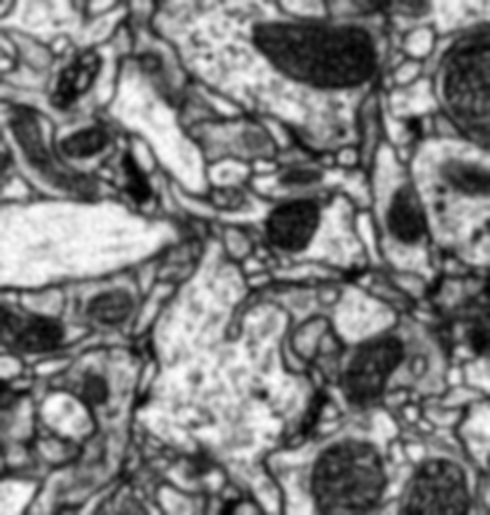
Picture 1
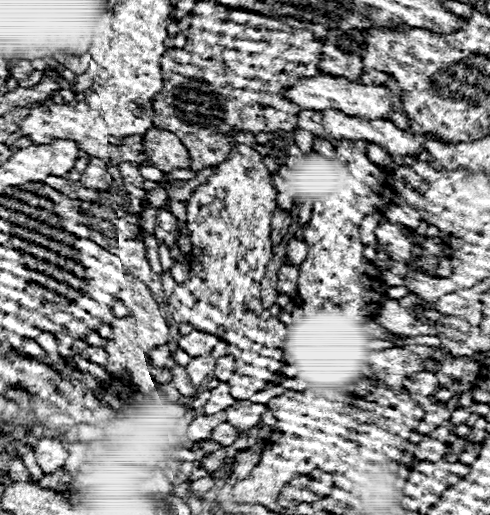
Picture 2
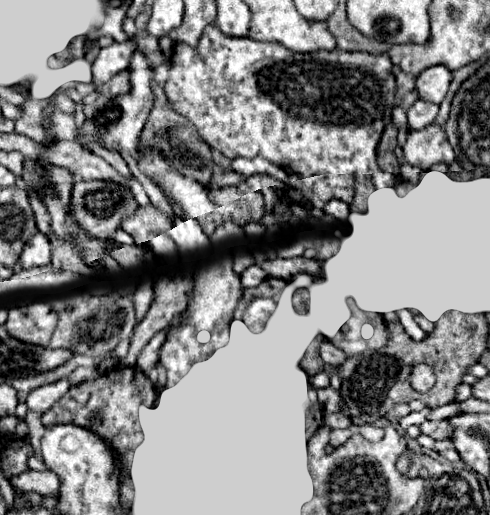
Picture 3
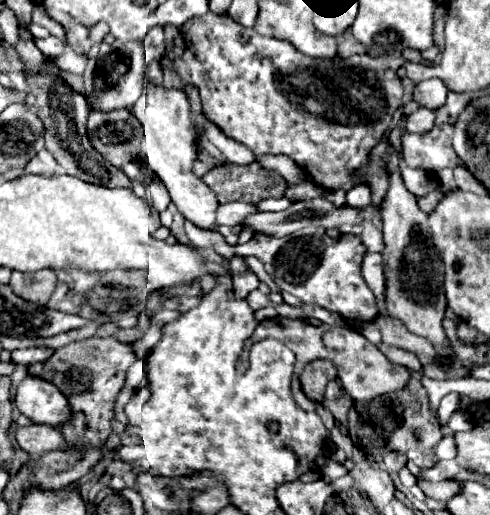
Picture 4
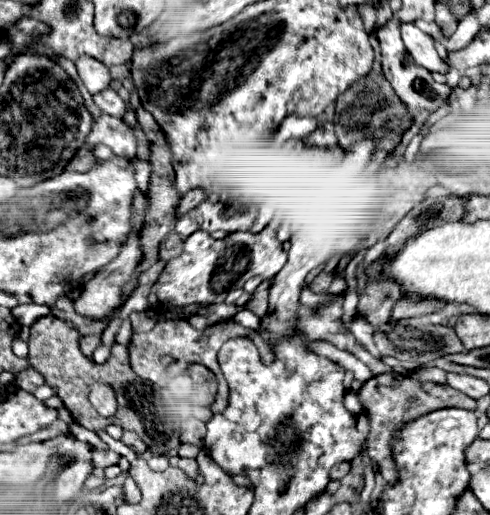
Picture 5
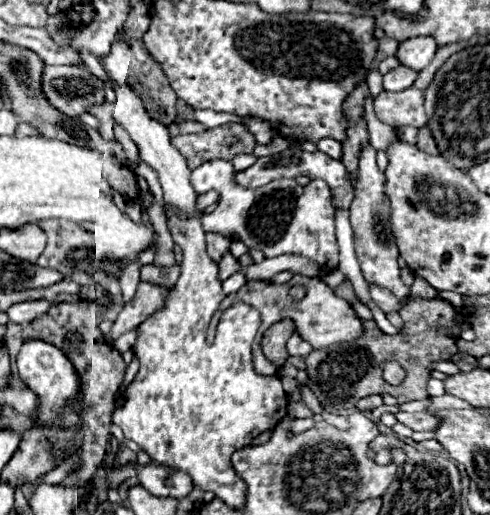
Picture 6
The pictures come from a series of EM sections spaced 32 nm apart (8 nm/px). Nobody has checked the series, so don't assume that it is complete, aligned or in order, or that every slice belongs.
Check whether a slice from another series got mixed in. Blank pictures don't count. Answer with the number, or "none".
2

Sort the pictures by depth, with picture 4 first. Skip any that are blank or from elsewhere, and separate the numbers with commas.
4, 1, 6, 3, 5

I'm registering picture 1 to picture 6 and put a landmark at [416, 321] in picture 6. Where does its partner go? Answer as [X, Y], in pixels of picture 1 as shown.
[445, 305]

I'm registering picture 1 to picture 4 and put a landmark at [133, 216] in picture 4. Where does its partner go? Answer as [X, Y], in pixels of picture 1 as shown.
[121, 220]

